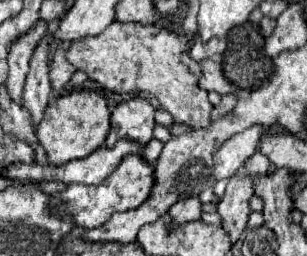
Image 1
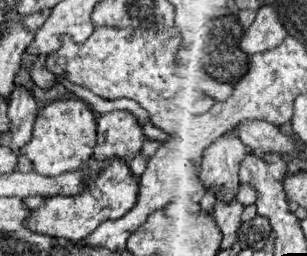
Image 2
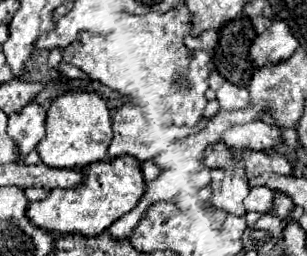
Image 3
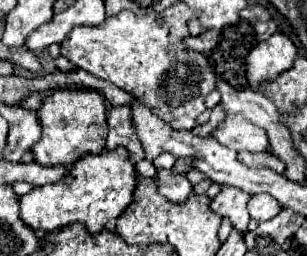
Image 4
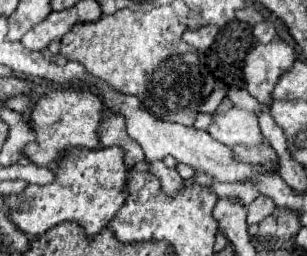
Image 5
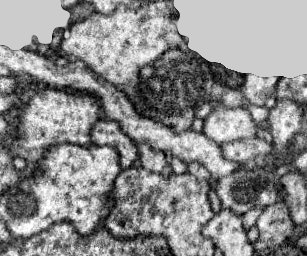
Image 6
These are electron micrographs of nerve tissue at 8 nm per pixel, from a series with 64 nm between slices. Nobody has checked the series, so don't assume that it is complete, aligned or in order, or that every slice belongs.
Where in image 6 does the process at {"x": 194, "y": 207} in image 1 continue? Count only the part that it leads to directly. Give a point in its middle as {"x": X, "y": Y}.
{"x": 156, "y": 163}

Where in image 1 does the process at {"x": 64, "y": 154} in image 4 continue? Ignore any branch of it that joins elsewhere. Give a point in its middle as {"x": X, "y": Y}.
{"x": 73, "y": 126}

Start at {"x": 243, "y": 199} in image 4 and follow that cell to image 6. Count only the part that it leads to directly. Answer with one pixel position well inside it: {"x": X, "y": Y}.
{"x": 227, "y": 229}

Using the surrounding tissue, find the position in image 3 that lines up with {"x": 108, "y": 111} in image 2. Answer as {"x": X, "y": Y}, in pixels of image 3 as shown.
{"x": 125, "y": 107}

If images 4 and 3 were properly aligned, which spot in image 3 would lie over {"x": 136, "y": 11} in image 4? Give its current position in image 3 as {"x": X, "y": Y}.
{"x": 133, "y": 7}

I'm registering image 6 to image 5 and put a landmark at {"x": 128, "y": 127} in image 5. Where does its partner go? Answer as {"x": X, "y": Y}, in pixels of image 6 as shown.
{"x": 128, "y": 127}

